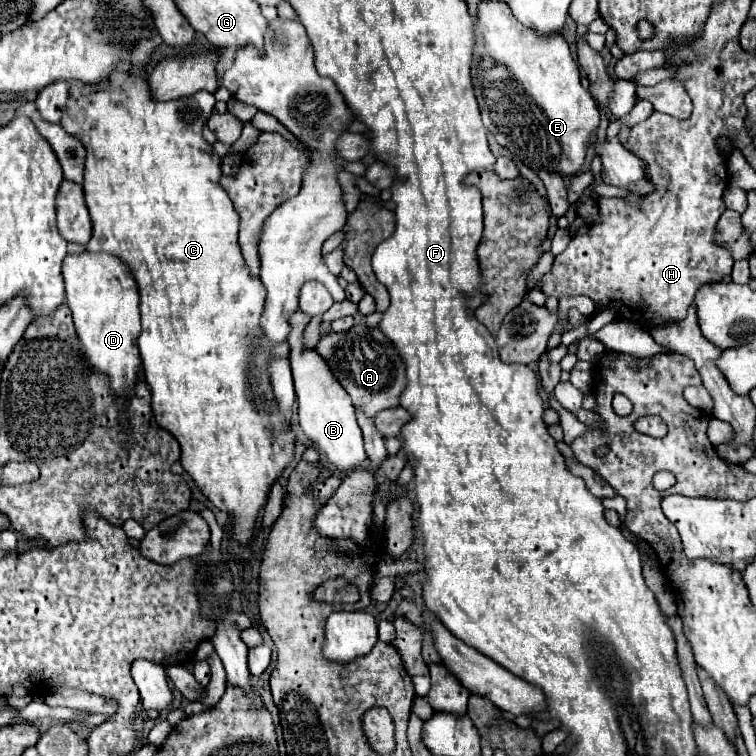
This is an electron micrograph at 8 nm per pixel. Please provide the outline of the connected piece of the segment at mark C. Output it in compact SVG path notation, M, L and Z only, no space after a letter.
M116 74L112 82L102 82L100 86L80 86L80 82L74 82L70 86L70 98L68 98L68 110L64 116L64 130L68 134L80 134L84 138L84 146L88 146L88 166L84 174L84 194L86 194L86 206L90 210L92 218L92 240L88 242L88 252L106 252L110 256L120 258L128 268L132 278L138 284L140 290L140 312L142 312L142 334L138 338L140 358L144 366L144 378L152 392L152 412L156 422L172 432L172 436L180 442L182 448L182 466L192 476L192 480L200 486L200 490L212 500L214 506L234 516L234 534L236 540L246 544L250 540L254 520L258 516L260 506L266 502L270 486L280 478L282 470L290 464L294 454L294 444L284 448L284 442L272 434L272 418L276 418L276 404L272 402L272 388L268 386L268 374L266 374L266 362L264 358L264 342L260 342L260 310L264 308L264 286L260 278L252 278L248 274L248 268L242 260L240 248L238 248L238 220L232 200L218 184L218 178L222 174L220 170L220 156L210 148L210 144L202 138L202 124L208 120L208 116L214 110L214 96L208 92L200 92L194 96L188 96L184 100L170 100L170 102L156 102L148 94L148 82L142 78L132 78L126 74Z

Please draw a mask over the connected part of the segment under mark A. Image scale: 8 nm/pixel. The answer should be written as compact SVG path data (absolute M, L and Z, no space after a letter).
M354 324L348 332L330 332L320 338L316 352L326 360L336 380L352 398L352 404L364 416L374 416L380 410L398 406L400 390L404 390L404 364L396 348L378 328Z

